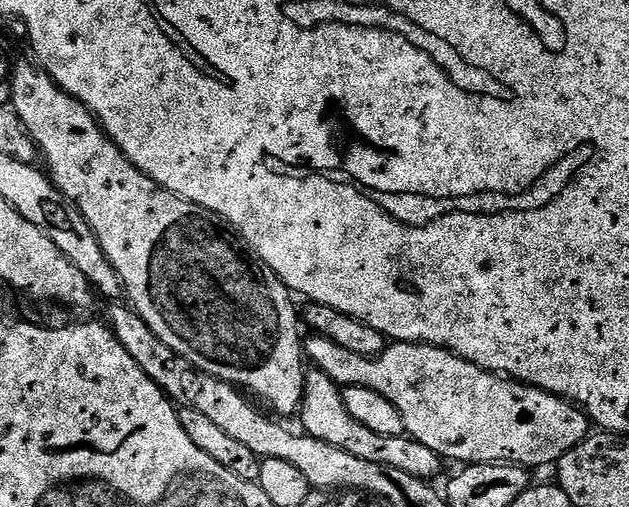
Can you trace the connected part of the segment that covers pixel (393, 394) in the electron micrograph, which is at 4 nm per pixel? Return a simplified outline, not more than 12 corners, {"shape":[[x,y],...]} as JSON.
{"shape":[[440,346],[304,357],[456,464],[559,462],[590,419]]}

